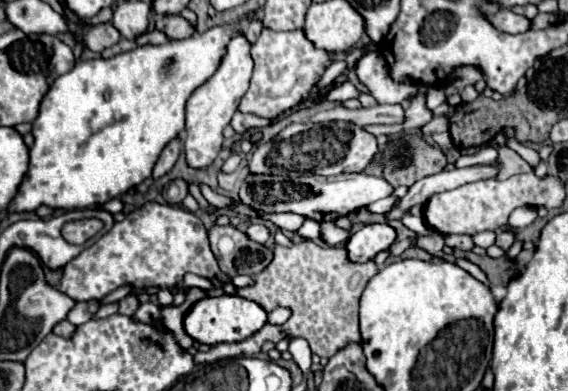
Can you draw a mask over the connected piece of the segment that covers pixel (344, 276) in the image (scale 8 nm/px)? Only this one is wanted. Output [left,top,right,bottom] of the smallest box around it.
[194,240,378,364]

